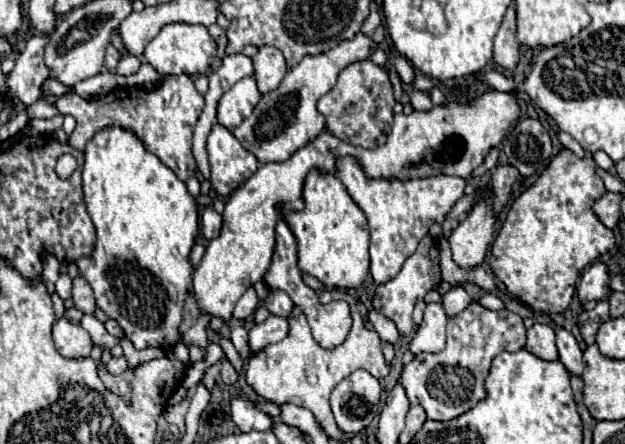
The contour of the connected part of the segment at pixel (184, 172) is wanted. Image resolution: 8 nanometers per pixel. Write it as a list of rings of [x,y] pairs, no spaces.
[[[165,76],[157,88],[145,90],[141,86],[135,88],[119,88],[109,92],[107,96],[85,100],[77,94],[63,97],[61,100],[61,114],[73,116],[77,120],[77,128],[69,136],[69,144],[77,150],[85,150],[87,142],[107,126],[123,126],[125,130],[133,132],[145,148],[155,154],[165,166],[169,166],[179,180],[189,180],[197,172],[197,162],[191,152],[193,128],[203,108],[203,96],[195,90],[193,80],[189,76]]]

